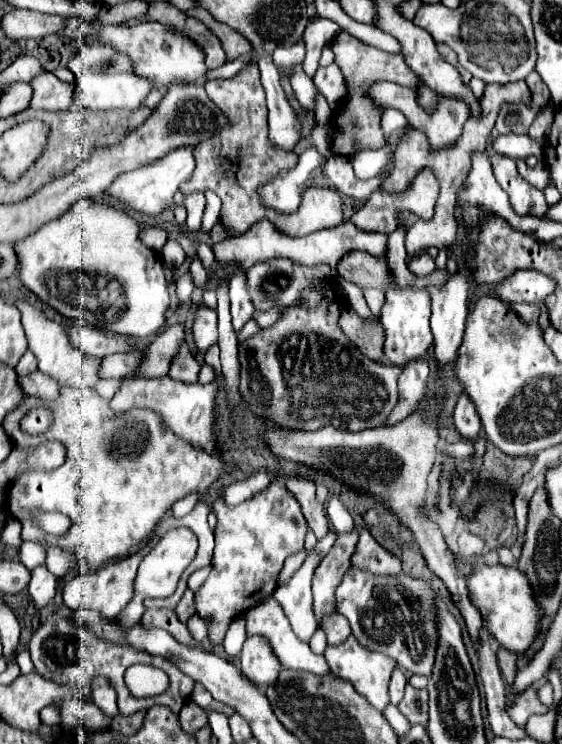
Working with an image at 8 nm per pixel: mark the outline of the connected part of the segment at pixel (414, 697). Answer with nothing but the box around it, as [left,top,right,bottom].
[398,684,428,726]

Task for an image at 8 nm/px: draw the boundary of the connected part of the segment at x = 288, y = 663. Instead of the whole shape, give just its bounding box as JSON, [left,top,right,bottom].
[246,600,330,674]

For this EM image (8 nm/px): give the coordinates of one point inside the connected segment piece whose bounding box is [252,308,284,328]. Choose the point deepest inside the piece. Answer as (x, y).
(264, 319)

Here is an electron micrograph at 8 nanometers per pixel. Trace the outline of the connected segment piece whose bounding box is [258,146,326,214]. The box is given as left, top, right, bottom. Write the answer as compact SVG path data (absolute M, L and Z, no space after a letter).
M314 146L304 150L300 154L298 164L292 170L282 170L278 174L278 178L274 178L272 182L258 188L260 200L276 212L282 212L282 214L294 212L300 204L300 198L304 192L304 182L308 180L310 172L314 168L318 168L324 160L326 160L324 154L320 154Z

